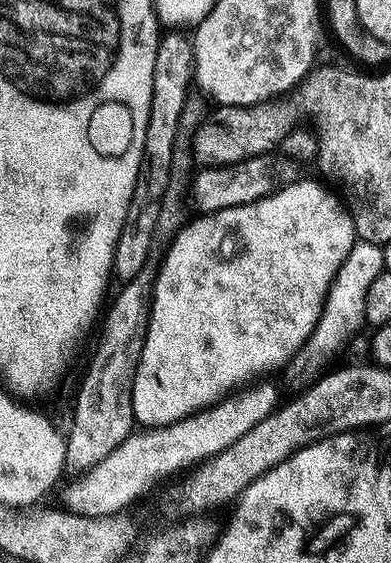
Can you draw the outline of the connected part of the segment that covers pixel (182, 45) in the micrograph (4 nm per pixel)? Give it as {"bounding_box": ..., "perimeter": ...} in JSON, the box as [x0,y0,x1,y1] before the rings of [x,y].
{"bounding_box":[112,33,194,284],"perimeter":[[[166,33],[159,38],[158,48],[156,49],[156,69],[152,73],[152,105],[148,109],[148,129],[144,133],[144,153],[142,154],[142,160],[140,161],[140,169],[138,170],[138,176],[136,177],[136,185],[132,189],[132,201],[128,205],[128,217],[124,217],[124,225],[120,229],[120,237],[116,241],[116,249],[114,250],[114,269],[112,272],[113,278],[117,280],[119,284],[127,283],[132,281],[132,277],[136,277],[136,273],[140,273],[140,269],[144,267],[146,262],[151,260],[150,256],[150,241],[152,237],[154,238],[155,231],[158,227],[158,204],[162,202],[162,197],[164,193],[169,190],[170,184],[170,169],[174,165],[174,141],[177,139],[178,135],[178,125],[182,119],[182,105],[186,101],[186,73],[188,77],[188,72],[193,68],[194,65],[194,45],[189,38],[186,39],[185,34],[182,33]]]}

